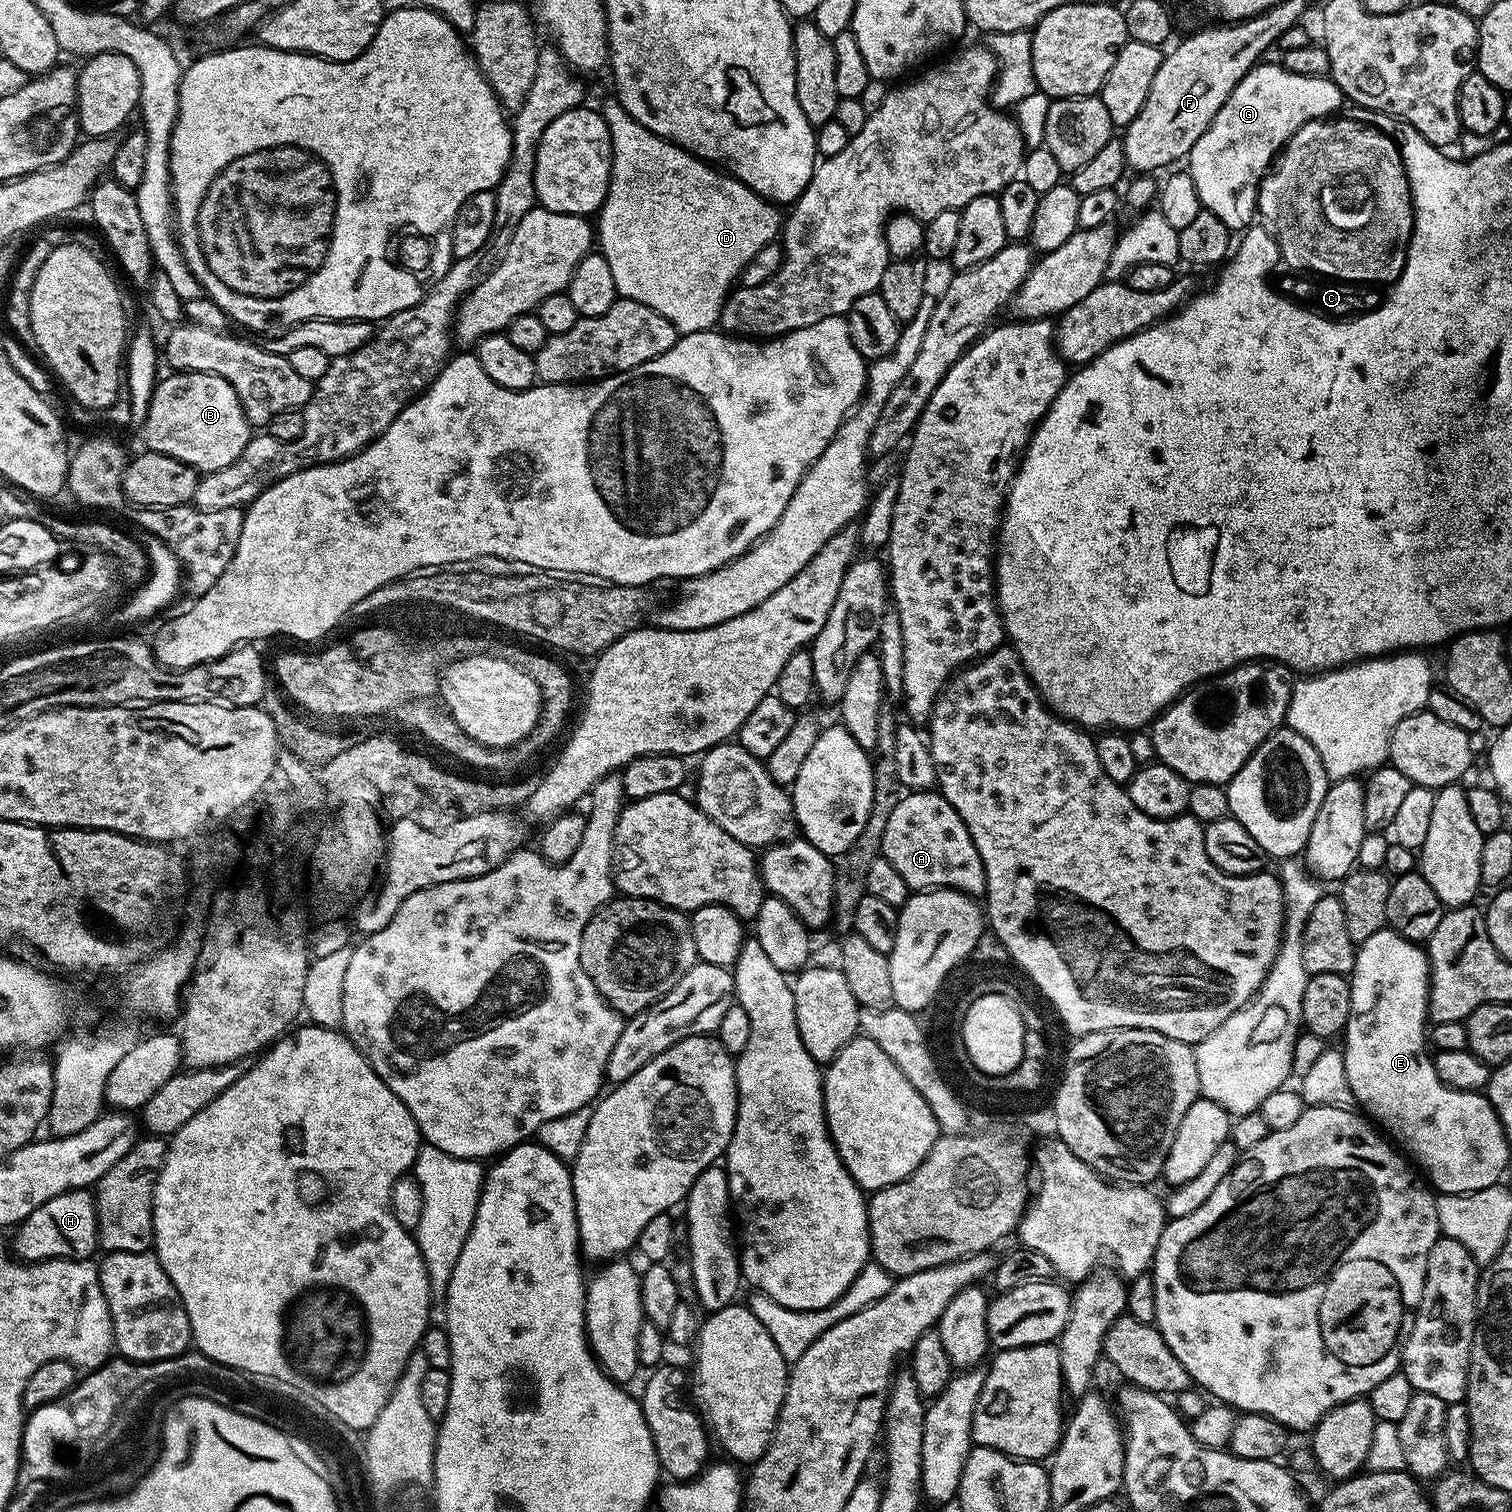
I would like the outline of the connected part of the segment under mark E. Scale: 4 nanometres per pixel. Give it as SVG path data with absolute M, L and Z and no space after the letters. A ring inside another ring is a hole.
M1385 926L1370 934L1366 942L1359 944L1356 961L1350 973L1350 1018L1342 1033L1346 1078L1349 1080L1353 1101L1357 1105L1360 1103L1359 1107L1421 1169L1424 1167L1429 1172L1429 1176L1426 1176L1427 1183L1437 1193L1466 1196L1469 1192L1486 1190L1501 1183L1500 1175L1508 1168L1510 1141L1506 1138L1498 1114L1487 1095L1454 1090L1446 1086L1442 1078L1438 1078L1433 1057L1426 1047L1429 983L1428 953L1417 941L1408 940Z

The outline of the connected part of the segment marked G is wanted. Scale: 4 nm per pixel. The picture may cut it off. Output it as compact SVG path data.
M1257 63L1234 86L1230 98L1186 157L1186 170L1194 178L1201 209L1222 218L1230 230L1244 230L1253 223L1260 181L1291 136L1306 122L1339 113L1340 103L1346 100L1328 76L1290 74L1283 63L1264 63Z

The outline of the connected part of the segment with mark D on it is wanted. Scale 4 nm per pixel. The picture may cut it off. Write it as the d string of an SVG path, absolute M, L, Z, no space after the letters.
M609 98L602 107L602 115L606 126L610 130L610 142L612 143L612 177L608 193L604 199L604 205L600 207L598 219L598 251L600 255L610 262L610 270L614 273L614 286L617 297L634 302L642 302L642 306L650 306L650 310L658 310L662 318L666 318L676 328L677 333L706 332L715 329L720 323L720 311L724 308L724 301L733 291L734 285L739 281L740 272L762 250L762 246L773 243L782 232L782 212L772 201L759 196L750 186L724 170L717 170L713 165L699 160L697 156L691 156L684 148L677 144L671 144L669 140L662 139L658 134L646 130L642 122L638 122L631 114L620 105L619 100Z

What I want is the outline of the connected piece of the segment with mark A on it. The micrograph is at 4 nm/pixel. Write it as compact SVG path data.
M936 790L901 795L898 806L890 813L886 834L882 834L880 855L906 878L912 890L954 888L976 898L986 889L982 858L970 838L970 830L966 830L966 822L962 822L958 810Z

